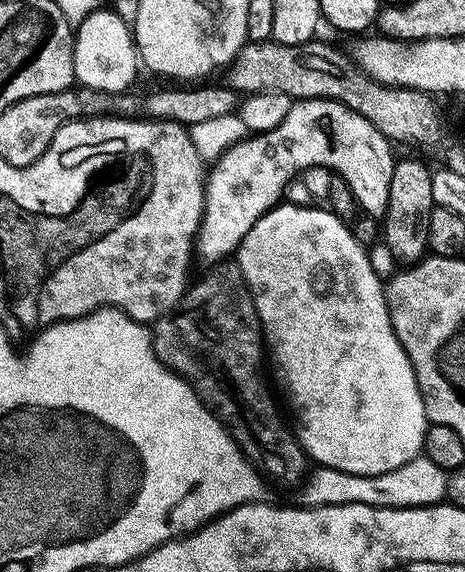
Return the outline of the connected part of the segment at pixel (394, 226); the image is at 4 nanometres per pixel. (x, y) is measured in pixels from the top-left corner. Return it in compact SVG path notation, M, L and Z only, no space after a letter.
M401 159L395 168L382 236L391 254L402 262L401 265L420 263L429 251L430 214L435 208L433 175L433 171L420 160Z

